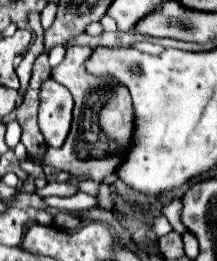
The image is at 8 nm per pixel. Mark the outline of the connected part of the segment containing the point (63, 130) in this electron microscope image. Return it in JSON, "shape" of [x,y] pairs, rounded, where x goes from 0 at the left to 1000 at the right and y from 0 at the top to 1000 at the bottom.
{"shape":[[[244,299],[198,314],[189,406],[180,406],[180,490],[235,567],[281,567],[327,490],[336,368],[327,352],[253,314]]]}

